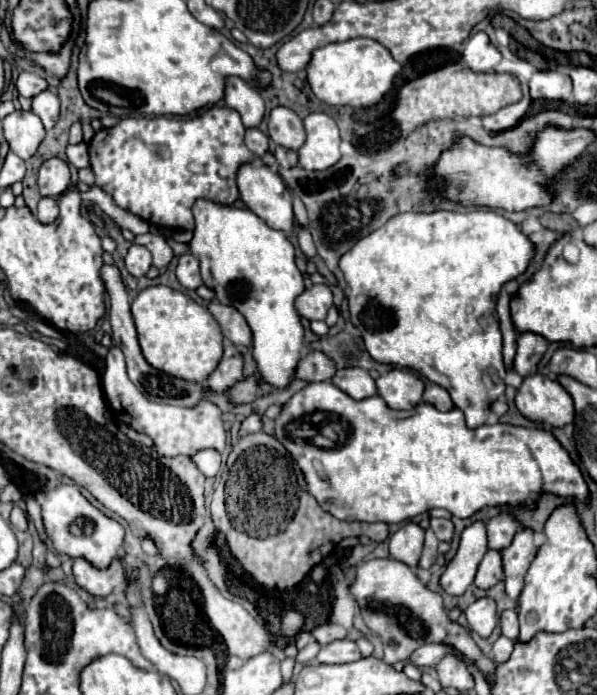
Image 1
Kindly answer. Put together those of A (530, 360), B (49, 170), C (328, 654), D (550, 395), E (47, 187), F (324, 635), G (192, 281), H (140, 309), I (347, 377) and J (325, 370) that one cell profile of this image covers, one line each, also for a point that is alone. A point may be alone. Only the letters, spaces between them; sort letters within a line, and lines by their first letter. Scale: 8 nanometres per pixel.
A
B E
C
D
F
G
H
I
J

